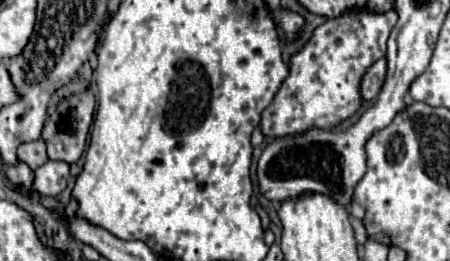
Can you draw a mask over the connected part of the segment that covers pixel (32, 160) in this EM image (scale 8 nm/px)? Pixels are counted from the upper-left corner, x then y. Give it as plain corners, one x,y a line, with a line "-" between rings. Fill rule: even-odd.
34,140
34,142
26,142
18,148
18,158
28,164
32,170
40,168
48,156
46,156
46,144
42,140

